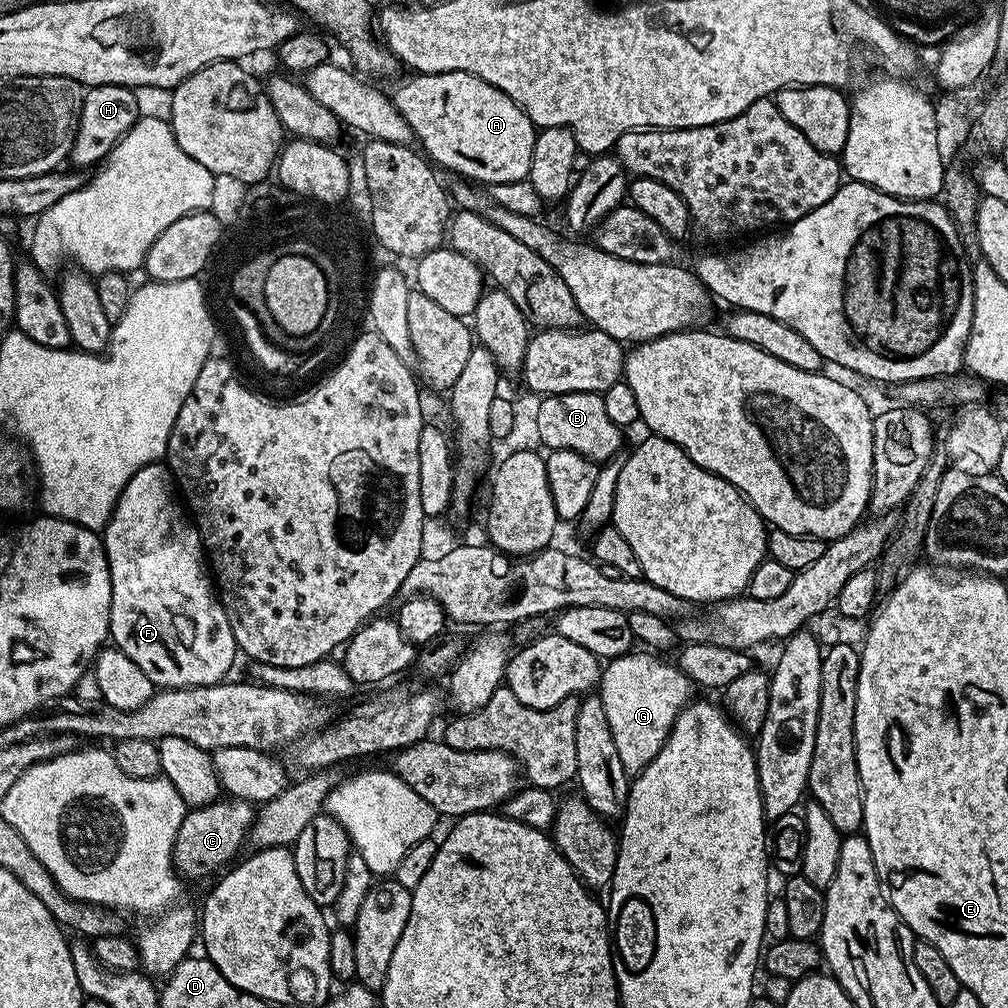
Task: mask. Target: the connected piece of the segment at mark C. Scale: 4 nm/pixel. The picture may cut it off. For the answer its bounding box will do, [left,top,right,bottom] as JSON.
[173,798,253,881]

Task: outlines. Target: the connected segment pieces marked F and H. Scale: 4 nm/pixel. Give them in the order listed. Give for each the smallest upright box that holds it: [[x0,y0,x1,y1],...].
[[102,462,238,689],[70,84,142,170]]

